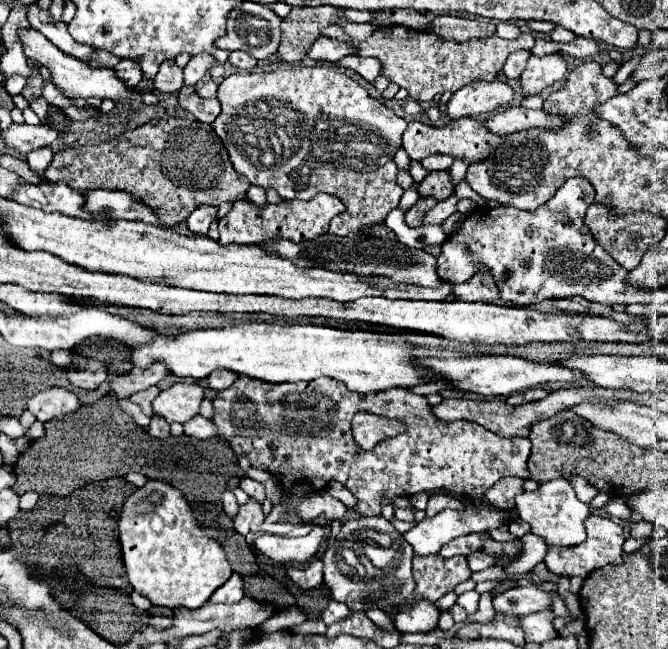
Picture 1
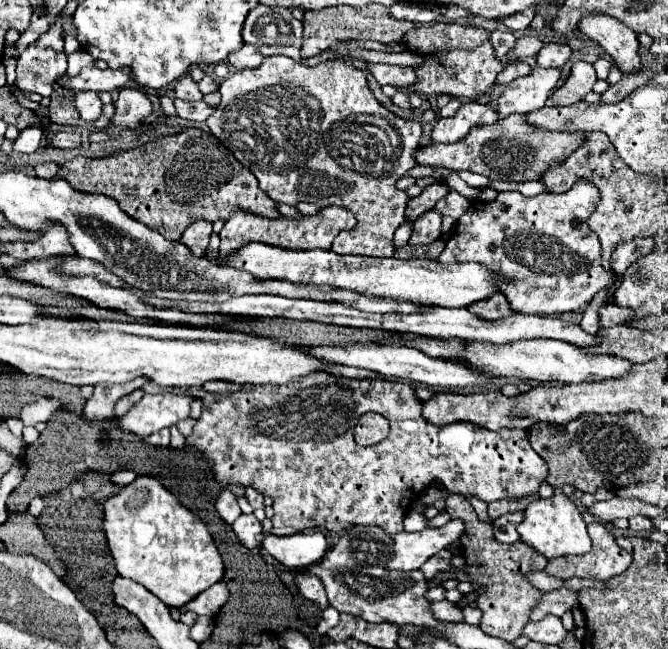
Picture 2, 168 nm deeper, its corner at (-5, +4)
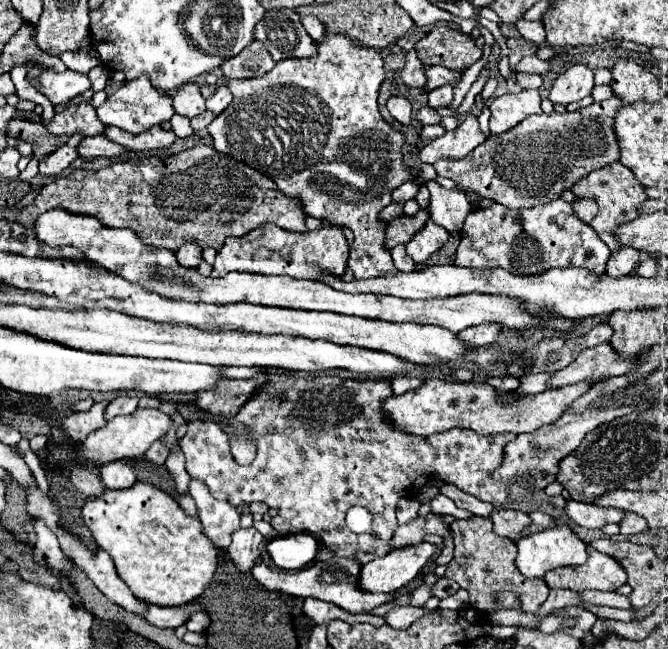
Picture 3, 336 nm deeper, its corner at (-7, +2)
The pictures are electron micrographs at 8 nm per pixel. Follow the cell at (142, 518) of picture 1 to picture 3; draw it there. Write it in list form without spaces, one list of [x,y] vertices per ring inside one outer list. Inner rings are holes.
[[[138,481],[128,489],[118,489],[118,491],[106,489],[96,499],[84,503],[82,519],[90,529],[94,541],[112,555],[120,579],[140,601],[164,605],[164,607],[186,605],[192,599],[200,597],[208,581],[212,581],[212,575],[218,565],[218,557],[216,557],[218,549],[208,541],[208,537],[204,537],[200,519],[186,515],[168,493],[156,489],[154,485]]]

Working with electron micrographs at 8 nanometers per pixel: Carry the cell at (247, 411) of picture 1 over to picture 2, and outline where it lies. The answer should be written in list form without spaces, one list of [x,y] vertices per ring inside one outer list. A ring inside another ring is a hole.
[[[318,371],[314,375],[308,375],[306,379],[298,379],[294,383],[288,383],[288,385],[278,385],[278,387],[270,387],[270,385],[242,385],[240,391],[236,393],[228,393],[228,395],[214,395],[212,393],[206,393],[202,397],[204,401],[204,407],[202,407],[202,415],[200,419],[196,421],[194,425],[194,433],[186,439],[188,445],[194,445],[198,447],[210,461],[212,461],[212,467],[214,467],[214,473],[216,473],[216,479],[222,483],[222,487],[230,485],[230,483],[240,483],[240,485],[252,485],[254,489],[258,489],[260,493],[268,493],[274,501],[274,517],[272,517],[272,523],[274,527],[294,527],[296,531],[302,531],[302,529],[308,529],[308,527],[326,527],[328,531],[332,533],[338,533],[342,529],[346,529],[348,525],[378,525],[382,527],[388,535],[396,535],[398,531],[402,531],[402,519],[404,519],[404,513],[408,511],[408,505],[418,499],[432,483],[442,483],[448,491],[452,493],[458,493],[458,495],[470,495],[470,497],[476,497],[480,501],[496,501],[496,499],[504,499],[504,497],[520,497],[520,495],[532,495],[532,493],[538,493],[538,487],[540,483],[546,479],[548,475],[548,467],[546,463],[540,459],[540,455],[532,449],[528,437],[526,437],[526,431],[524,429],[502,429],[502,431],[488,431],[488,429],[482,429],[482,427],[476,427],[474,423],[450,423],[450,425],[444,425],[444,427],[438,427],[434,423],[428,423],[424,417],[422,417],[422,401],[416,397],[414,393],[414,387],[412,383],[400,383],[400,381],[386,381],[384,379],[384,391],[376,391],[370,387],[366,387],[366,383],[360,383],[360,381],[350,381],[350,379],[342,379],[338,375],[330,375],[326,371]],[[368,411],[374,411],[374,413],[382,413],[386,415],[386,419],[390,421],[392,425],[392,431],[390,431],[390,437],[386,437],[382,443],[378,443],[378,451],[364,451],[362,447],[356,445],[354,441],[354,435],[352,435],[352,429],[354,425],[358,423],[358,417],[362,413],[368,413]]]

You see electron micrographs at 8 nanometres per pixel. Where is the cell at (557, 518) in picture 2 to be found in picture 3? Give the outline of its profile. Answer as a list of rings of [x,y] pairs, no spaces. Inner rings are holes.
[[[558,523],[554,529],[546,529],[546,531],[522,537],[516,545],[518,545],[516,567],[528,579],[544,577],[546,571],[552,571],[552,569],[558,569],[558,567],[576,567],[576,565],[582,565],[586,561],[586,557],[588,557],[586,543],[580,541],[572,533],[572,529],[568,525],[564,525],[564,523]]]

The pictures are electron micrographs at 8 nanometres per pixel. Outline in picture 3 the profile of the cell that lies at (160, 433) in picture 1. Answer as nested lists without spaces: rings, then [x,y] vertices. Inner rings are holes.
[[[156,441],[156,443],[152,443],[152,447],[148,449],[148,453],[144,455],[144,459],[146,461],[152,461],[154,465],[164,465],[164,461],[166,461],[166,457],[168,457],[168,449],[160,443],[160,441]]]

